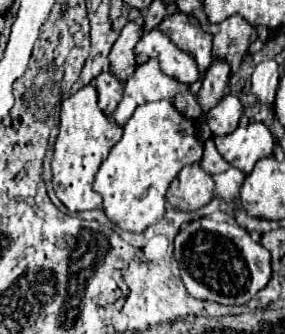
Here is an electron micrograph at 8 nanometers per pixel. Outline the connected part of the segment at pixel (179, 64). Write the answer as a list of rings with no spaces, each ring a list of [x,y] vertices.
[[[152,29],[150,33],[146,33],[136,45],[138,63],[146,63],[152,57],[160,61],[160,67],[166,75],[178,79],[180,83],[190,85],[200,79],[200,71],[194,57],[176,47],[160,29]]]

